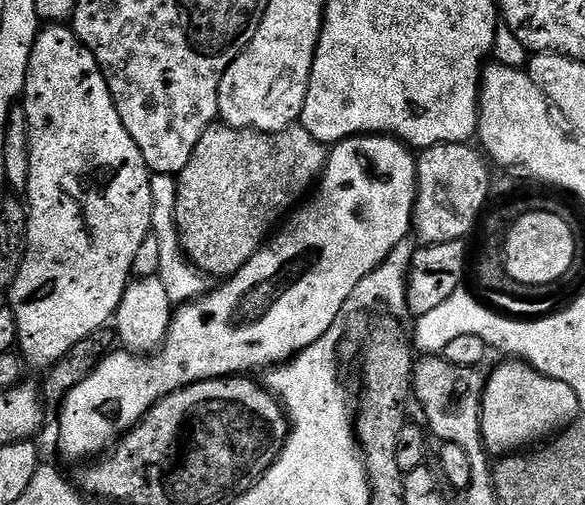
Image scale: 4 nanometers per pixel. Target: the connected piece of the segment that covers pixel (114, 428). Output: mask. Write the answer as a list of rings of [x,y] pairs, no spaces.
[[[356,136],[346,138],[345,141],[338,143],[327,155],[325,177],[318,183],[317,189],[314,191],[314,194],[316,194],[311,206],[304,205],[302,208],[296,209],[290,221],[270,241],[264,244],[237,273],[226,279],[226,282],[220,285],[223,287],[219,291],[215,294],[214,292],[208,293],[202,298],[196,298],[193,302],[180,305],[171,315],[166,340],[163,341],[163,345],[154,354],[150,357],[141,357],[138,354],[132,354],[129,350],[116,349],[114,352],[107,354],[87,379],[82,380],[72,391],[68,392],[57,410],[59,411],[59,446],[63,449],[64,456],[67,458],[87,458],[83,460],[96,459],[98,456],[106,454],[162,398],[167,398],[173,392],[184,390],[195,382],[208,382],[210,378],[247,376],[252,373],[250,370],[263,372],[268,368],[274,368],[282,363],[292,361],[296,354],[301,353],[313,344],[317,344],[317,340],[321,340],[321,336],[325,336],[330,330],[336,329],[338,322],[335,321],[338,320],[339,313],[345,308],[348,309],[353,292],[359,287],[361,280],[365,280],[365,276],[369,276],[376,270],[393,252],[393,248],[397,248],[397,244],[408,241],[415,220],[415,191],[418,188],[419,168],[416,155],[398,138],[394,136]]]

